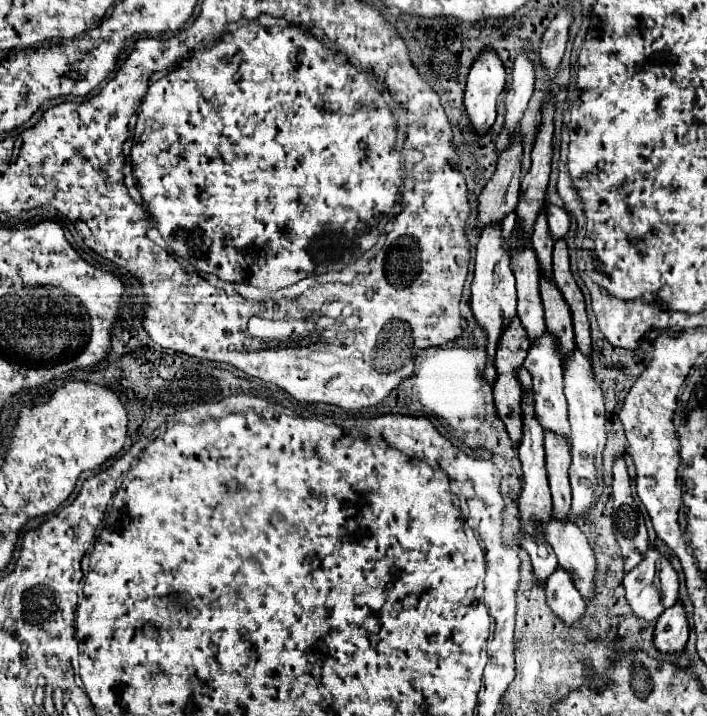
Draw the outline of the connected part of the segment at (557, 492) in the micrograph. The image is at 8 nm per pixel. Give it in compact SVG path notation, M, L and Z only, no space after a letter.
M552 431L544 433L544 451L546 451L546 471L548 483L554 501L554 517L566 519L570 511L570 443L566 437L560 437Z

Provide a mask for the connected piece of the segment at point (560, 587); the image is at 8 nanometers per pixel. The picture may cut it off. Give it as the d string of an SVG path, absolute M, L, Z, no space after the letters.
M556 567L556 571L546 579L544 585L546 585L546 599L550 609L560 619L564 619L564 623L574 623L584 615L586 611L584 599L566 569Z

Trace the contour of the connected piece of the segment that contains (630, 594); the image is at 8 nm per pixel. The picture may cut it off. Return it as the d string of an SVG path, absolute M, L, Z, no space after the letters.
M648 547L650 551L644 553L642 563L638 563L630 573L624 575L624 589L626 589L626 599L640 619L646 621L656 621L664 609L672 607L678 599L678 573L674 571L672 563L654 547Z

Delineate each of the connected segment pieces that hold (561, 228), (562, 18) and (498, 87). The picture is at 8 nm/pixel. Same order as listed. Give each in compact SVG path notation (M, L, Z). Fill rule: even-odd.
M548 205L548 225L550 225L552 237L562 239L570 229L570 215L562 207Z
M562 7L558 11L558 15L552 19L552 23L548 25L542 41L540 41L540 59L542 59L542 65L548 73L548 77L554 77L556 73L556 67L560 65L560 59L564 55L564 49L566 49L566 43L568 43L568 29L574 21L574 13L570 7Z
M488 47L480 53L468 73L464 105L472 127L484 135L496 119L496 103L506 89L506 69L498 53Z

